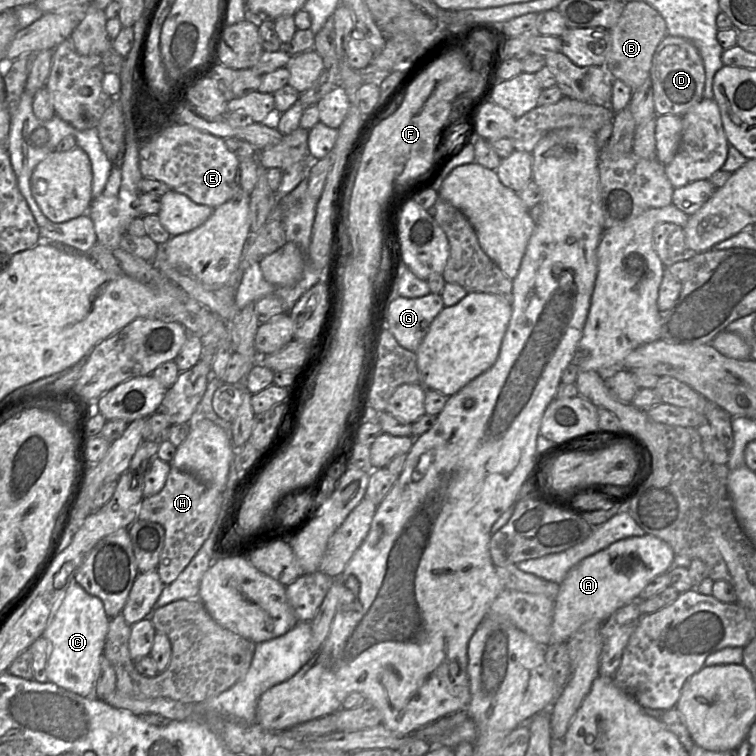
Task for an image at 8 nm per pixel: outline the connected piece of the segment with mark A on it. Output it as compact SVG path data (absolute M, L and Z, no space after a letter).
M646 534L619 540L581 560L569 570L564 580L559 584L559 592L554 599L550 644L565 643L584 623L591 620L605 622L625 604L638 601L638 595L653 578L667 573L672 568L674 557L675 553L668 543Z

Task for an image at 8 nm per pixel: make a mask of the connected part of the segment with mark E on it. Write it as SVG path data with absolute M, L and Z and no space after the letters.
M156 122L154 132L142 146L139 145L139 169L142 177L164 182L171 190L212 208L227 202L241 190L239 159L227 148L224 139L186 124Z

